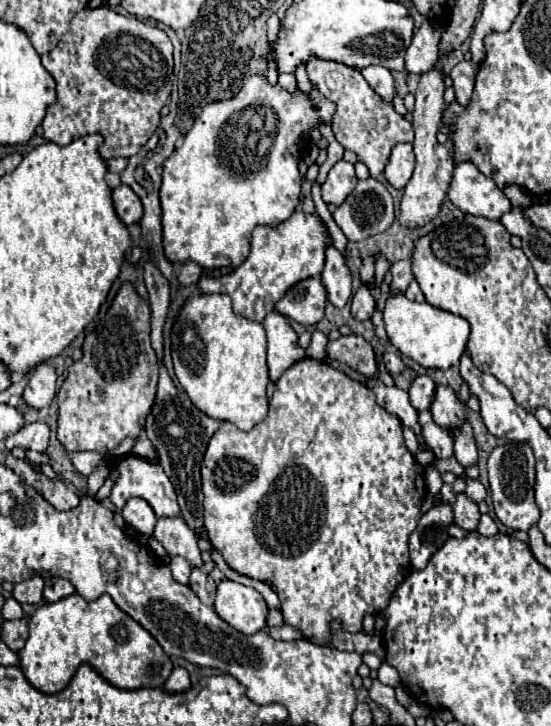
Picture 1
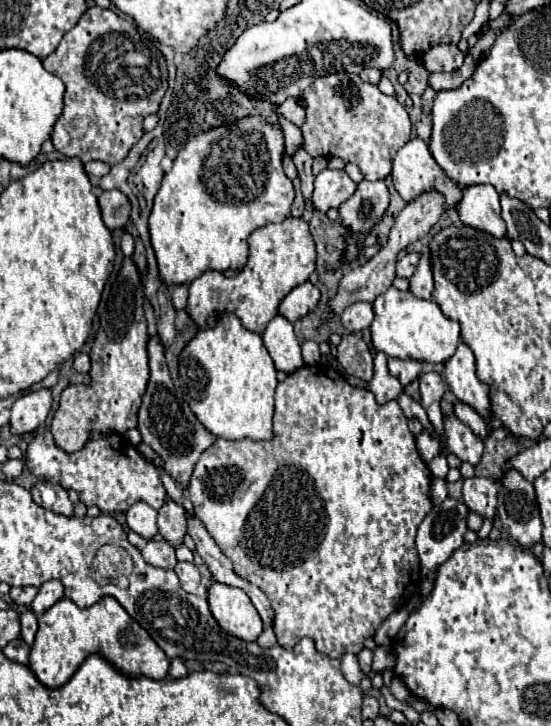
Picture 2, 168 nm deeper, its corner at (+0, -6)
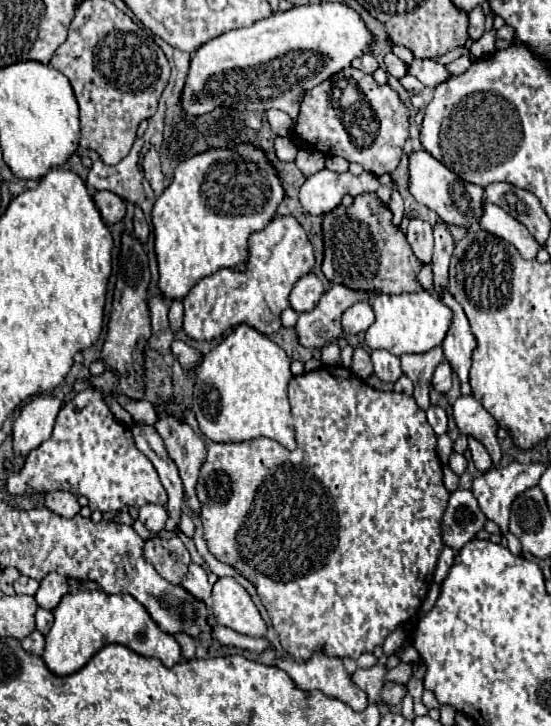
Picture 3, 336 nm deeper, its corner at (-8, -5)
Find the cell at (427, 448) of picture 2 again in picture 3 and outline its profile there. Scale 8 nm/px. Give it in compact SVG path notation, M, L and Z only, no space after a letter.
M431 406L427 410L427 420L429 420L429 424L431 424L431 428L435 430L437 436L441 436L441 434L447 432L447 414L445 414L443 408Z

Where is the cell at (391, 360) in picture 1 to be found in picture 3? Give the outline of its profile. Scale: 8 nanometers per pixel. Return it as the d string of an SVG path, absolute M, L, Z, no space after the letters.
M435 346L427 354L403 354L401 368L413 380L413 396L417 404L427 410L429 408L429 386L437 364L443 360L443 348Z

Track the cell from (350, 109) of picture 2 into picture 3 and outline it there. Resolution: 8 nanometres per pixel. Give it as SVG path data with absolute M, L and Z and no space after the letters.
M345 68L339 74L323 80L319 86L307 90L299 104L299 116L293 126L293 136L297 136L309 148L327 156L341 156L347 162L361 164L367 172L375 176L391 174L403 154L403 144L409 130L409 110L399 100L397 92L389 84L377 84L371 74L367 74L367 94L361 92L363 102L349 104L345 86L361 84L363 72Z

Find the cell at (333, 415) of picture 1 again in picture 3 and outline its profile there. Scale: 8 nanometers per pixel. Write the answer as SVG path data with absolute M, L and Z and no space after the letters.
M335 366L335 368L319 368L301 376L295 376L289 382L289 402L295 418L297 432L297 448L287 450L281 444L269 438L255 438L249 442L231 442L231 444L211 444L207 450L207 458L203 462L199 482L197 482L197 498L201 502L201 522L203 536L209 552L221 562L235 568L241 576L245 576L261 596L263 606L269 612L273 628L279 634L283 650L295 660L307 660L317 652L323 652L331 658L359 658L363 652L373 652L375 646L381 646L389 632L403 626L411 620L431 582L433 572L443 550L441 540L441 518L449 500L449 492L443 486L443 466L435 452L435 432L431 430L425 410L421 410L413 396L399 392L375 390L361 382L351 370Z

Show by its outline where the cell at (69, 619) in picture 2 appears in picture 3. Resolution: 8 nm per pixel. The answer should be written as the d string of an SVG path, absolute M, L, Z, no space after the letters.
M77 590L61 598L59 606L53 610L55 622L45 636L43 660L47 668L57 676L69 676L81 670L91 656L103 646L117 642L133 652L159 658L165 666L173 666L181 660L181 648L171 634L163 634L155 620L147 614L145 606L139 604L131 594L105 594L103 590Z

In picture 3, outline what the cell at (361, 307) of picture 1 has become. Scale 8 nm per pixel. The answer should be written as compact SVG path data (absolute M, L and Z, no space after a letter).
M367 300L355 302L351 308L343 312L343 332L345 334L361 334L365 332L375 320L373 308Z

